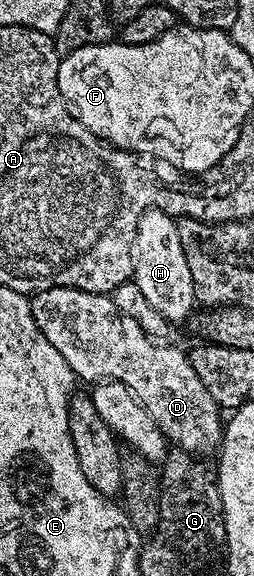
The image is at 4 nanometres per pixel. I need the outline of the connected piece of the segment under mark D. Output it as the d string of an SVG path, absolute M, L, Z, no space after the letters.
M54 287L48 291L38 292L31 299L31 316L41 329L41 333L69 361L69 369L80 379L90 381L110 381L125 385L141 401L141 405L157 421L161 433L178 450L187 451L196 457L214 456L223 442L224 416L221 408L213 397L209 397L209 389L201 385L201 377L193 373L193 365L188 352L178 351L175 347L166 347L163 341L156 341L148 336L141 325L132 317L127 316L114 304L112 296L104 293L98 295L92 291L82 291L76 287Z

